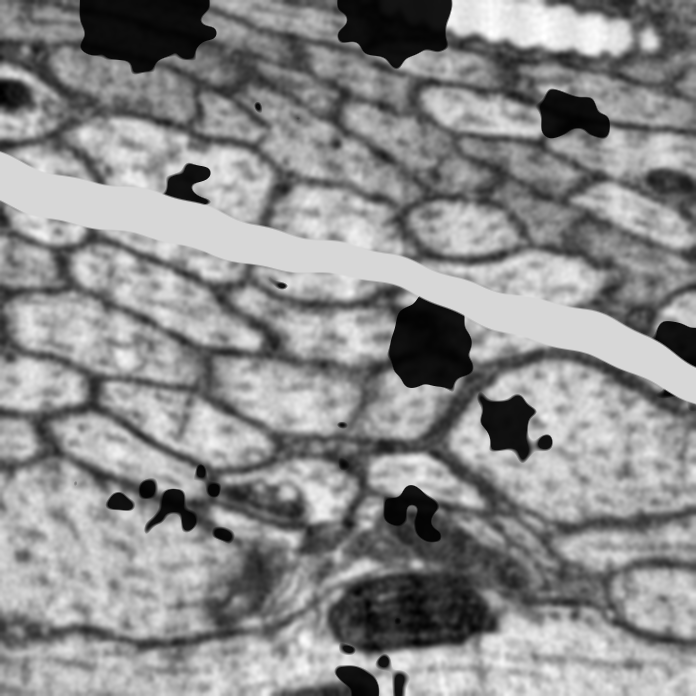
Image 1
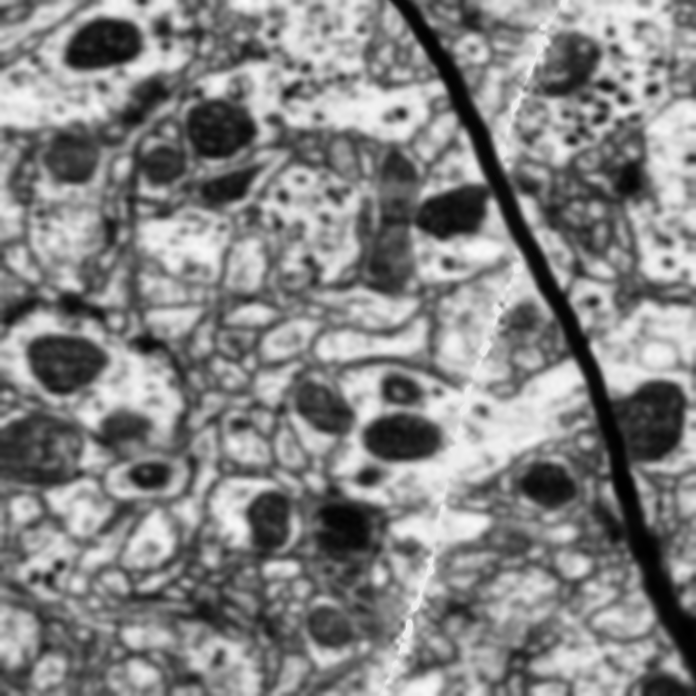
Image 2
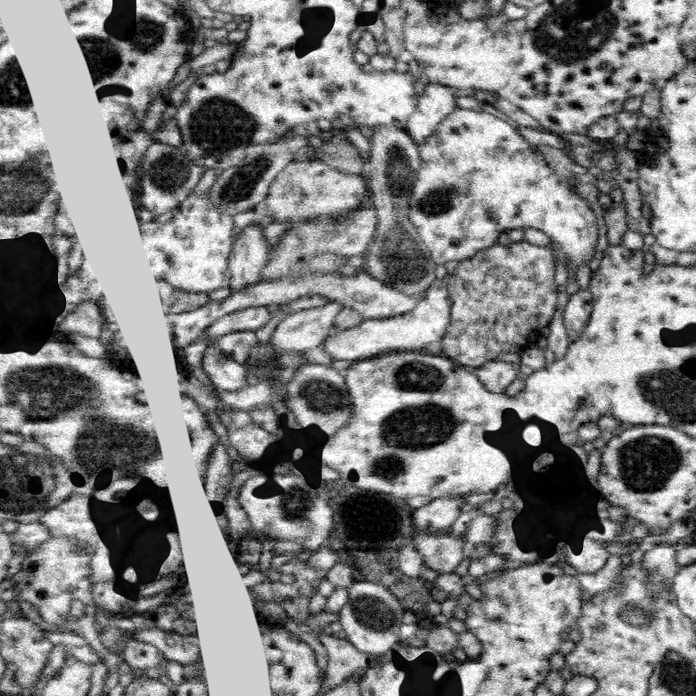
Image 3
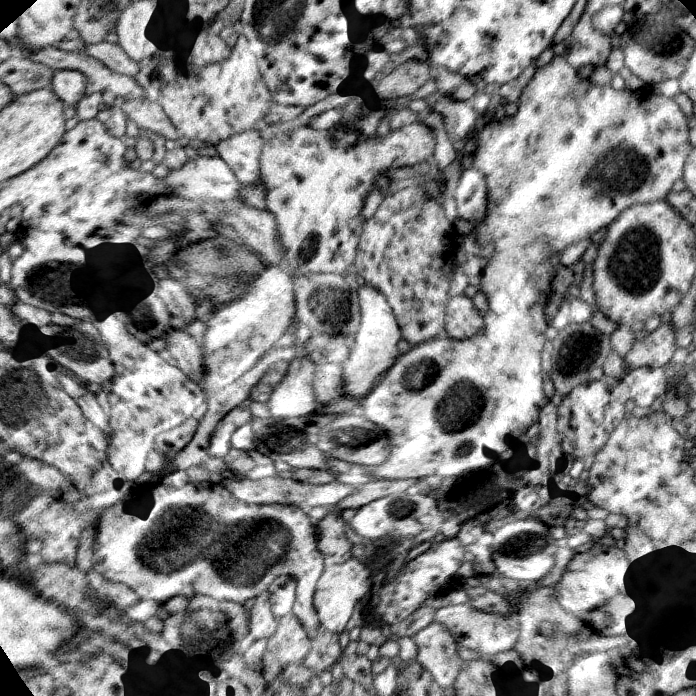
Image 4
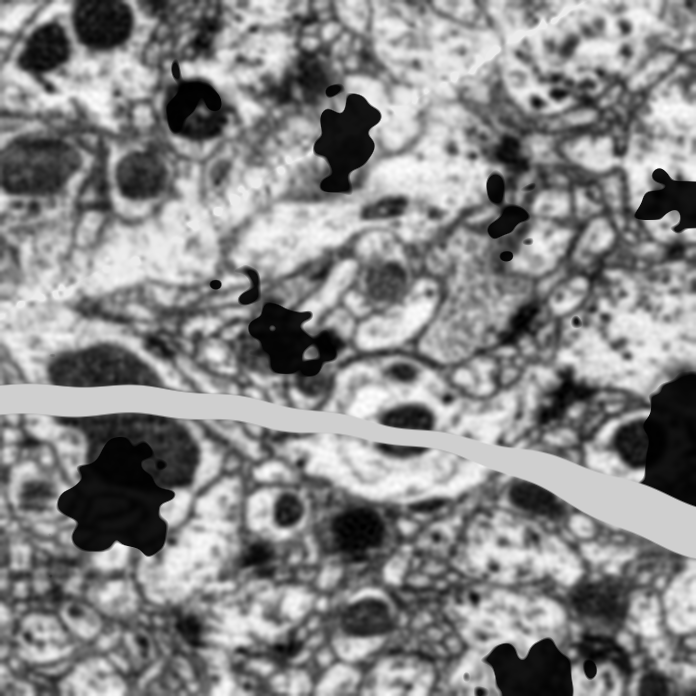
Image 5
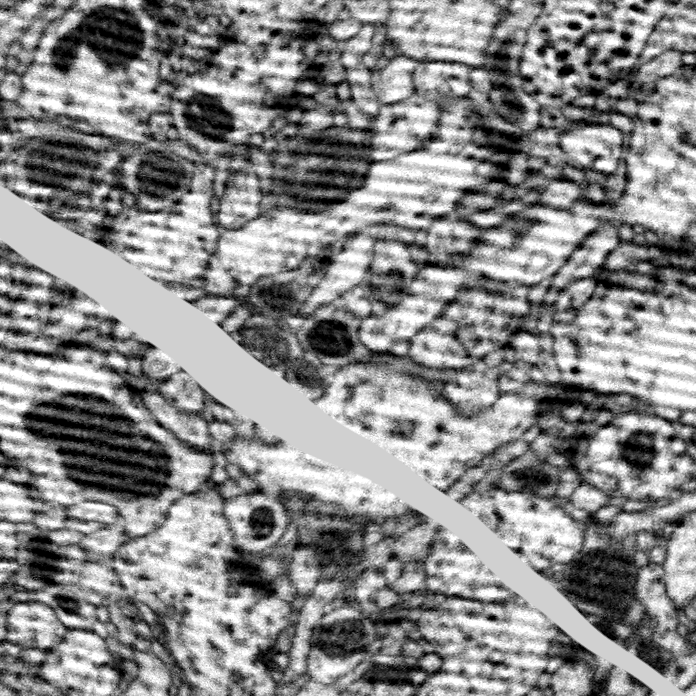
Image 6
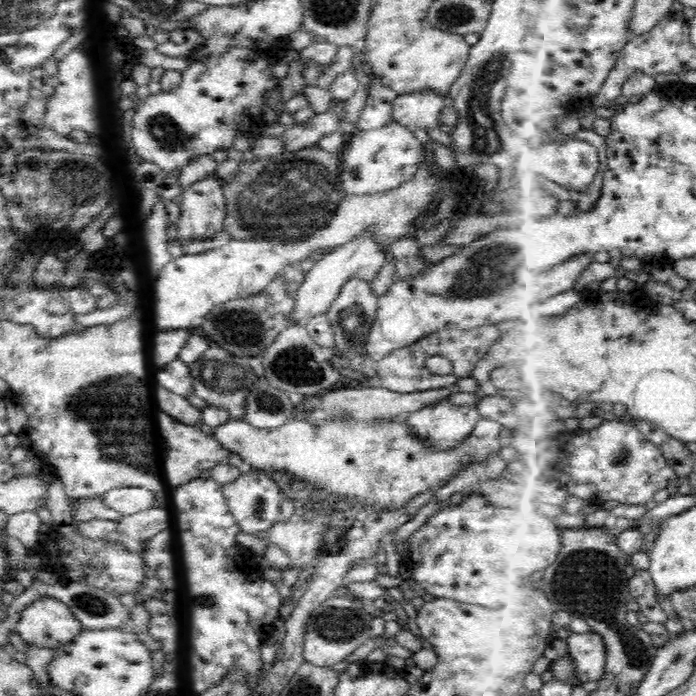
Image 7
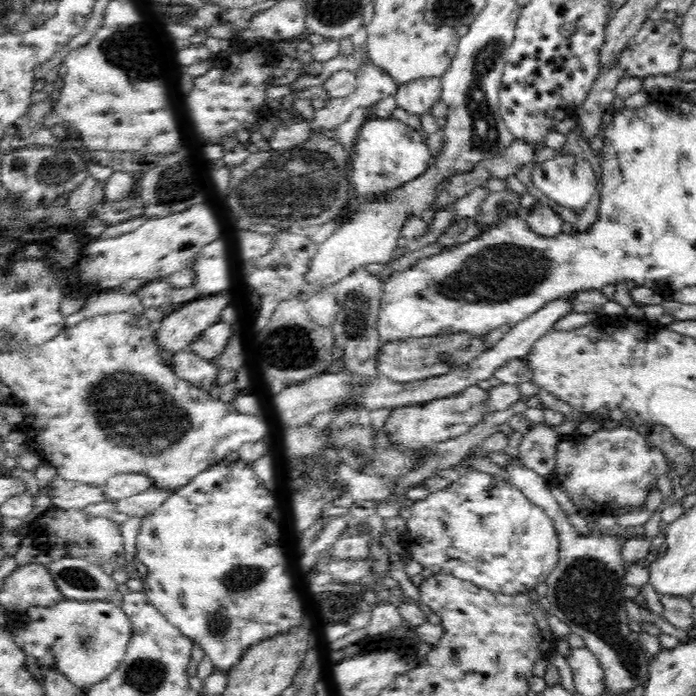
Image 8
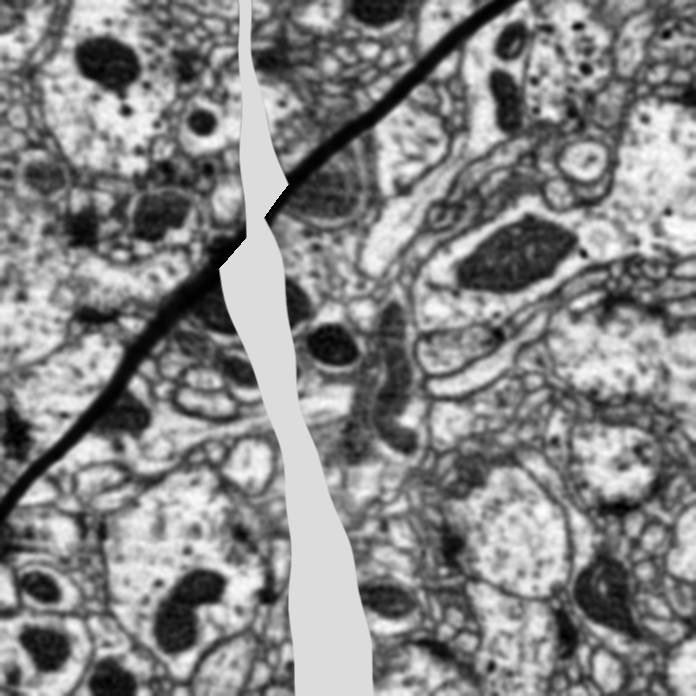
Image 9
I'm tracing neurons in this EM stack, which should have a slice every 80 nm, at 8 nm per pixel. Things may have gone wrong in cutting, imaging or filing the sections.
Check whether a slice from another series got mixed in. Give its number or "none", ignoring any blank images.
1

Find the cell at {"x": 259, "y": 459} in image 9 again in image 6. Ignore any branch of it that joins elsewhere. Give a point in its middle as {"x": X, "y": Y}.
{"x": 260, "y": 522}

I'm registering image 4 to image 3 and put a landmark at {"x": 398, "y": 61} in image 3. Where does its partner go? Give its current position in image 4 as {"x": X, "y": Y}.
{"x": 185, "y": 145}

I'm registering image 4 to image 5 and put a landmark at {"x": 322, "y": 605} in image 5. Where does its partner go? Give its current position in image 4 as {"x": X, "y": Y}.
{"x": 476, "y": 547}

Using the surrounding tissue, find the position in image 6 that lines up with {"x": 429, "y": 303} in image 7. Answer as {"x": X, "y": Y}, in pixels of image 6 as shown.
{"x": 461, "y": 274}

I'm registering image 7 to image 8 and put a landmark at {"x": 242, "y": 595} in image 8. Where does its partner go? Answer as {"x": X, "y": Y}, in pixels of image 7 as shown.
{"x": 206, "y": 621}

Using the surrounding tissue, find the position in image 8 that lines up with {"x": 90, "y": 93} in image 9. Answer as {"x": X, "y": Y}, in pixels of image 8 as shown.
{"x": 120, "y": 83}

